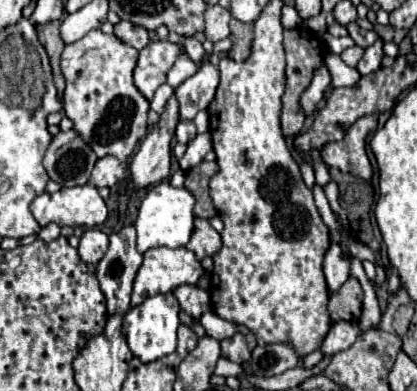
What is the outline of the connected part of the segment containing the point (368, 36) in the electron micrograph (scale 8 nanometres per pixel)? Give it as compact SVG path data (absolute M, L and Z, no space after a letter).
M349 22L347 30L349 30L349 36L355 40L355 44L361 46L361 48L367 48L367 46L371 46L377 40L377 32L363 30L357 22Z

